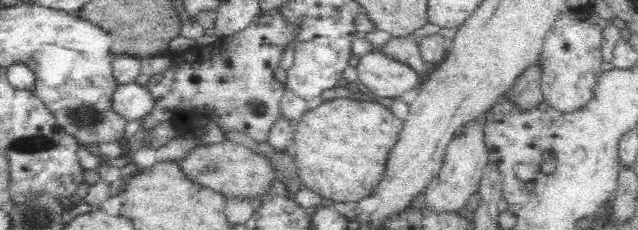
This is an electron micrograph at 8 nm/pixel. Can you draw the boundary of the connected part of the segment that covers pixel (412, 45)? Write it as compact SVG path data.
M411 35L400 37L391 36L379 49L384 55L409 65L411 69L414 69L423 78L433 69L432 66L428 66L421 58L419 44Z

